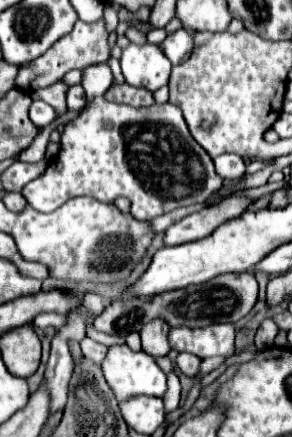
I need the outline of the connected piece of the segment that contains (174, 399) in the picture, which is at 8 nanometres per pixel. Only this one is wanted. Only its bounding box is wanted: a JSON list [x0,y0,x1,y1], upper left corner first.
[163,371,181,413]

